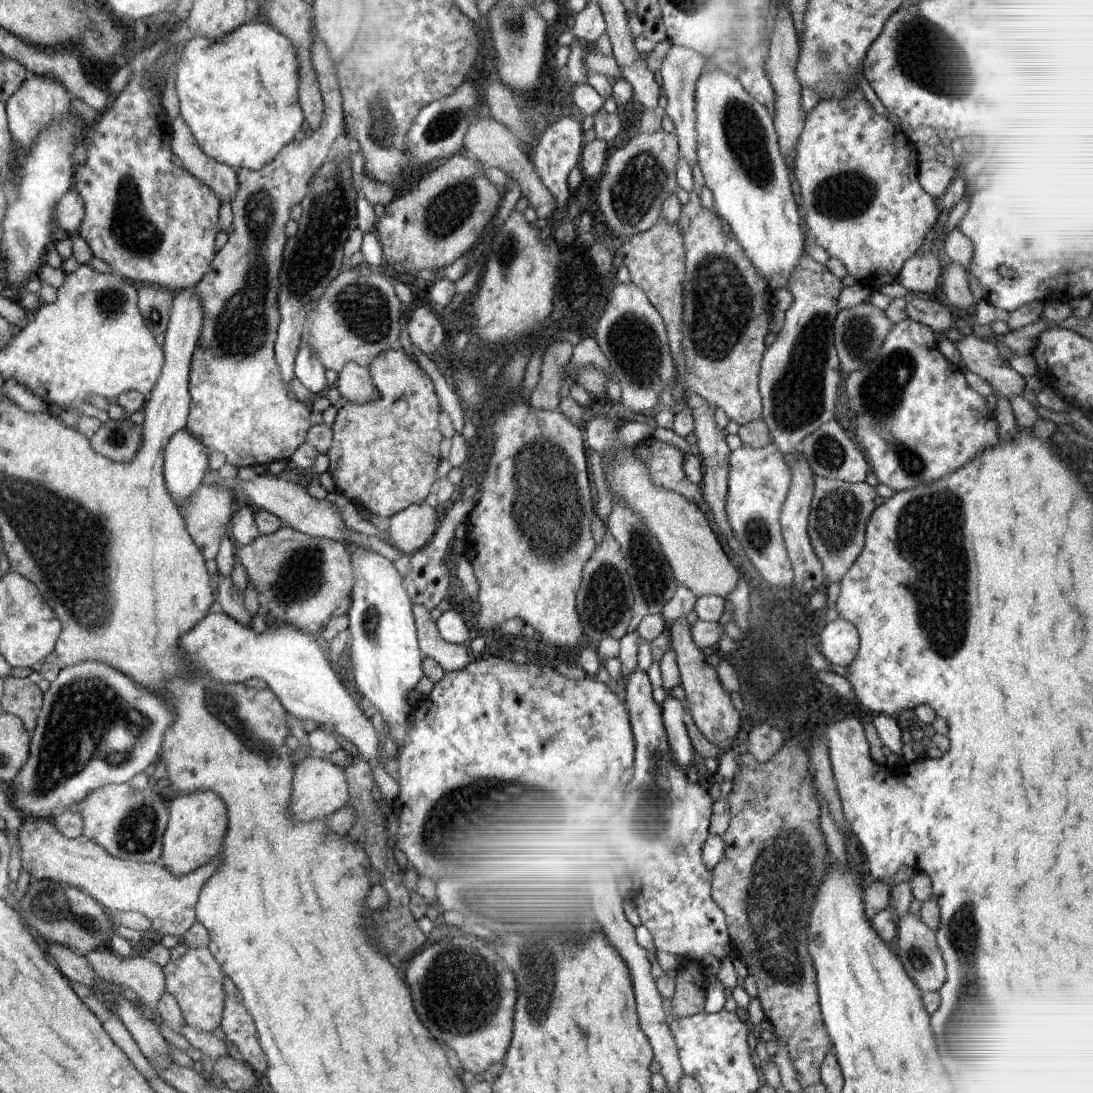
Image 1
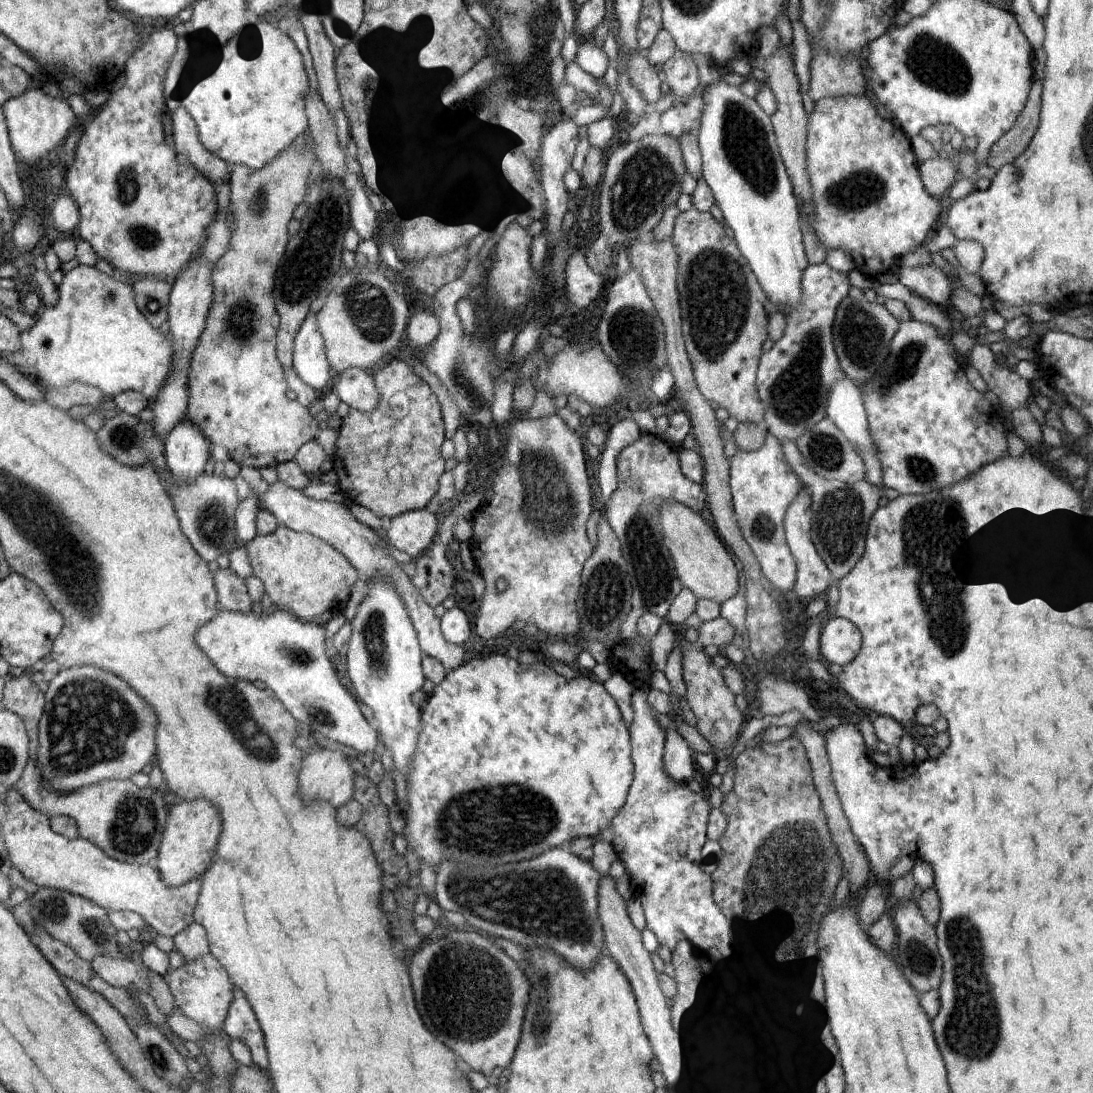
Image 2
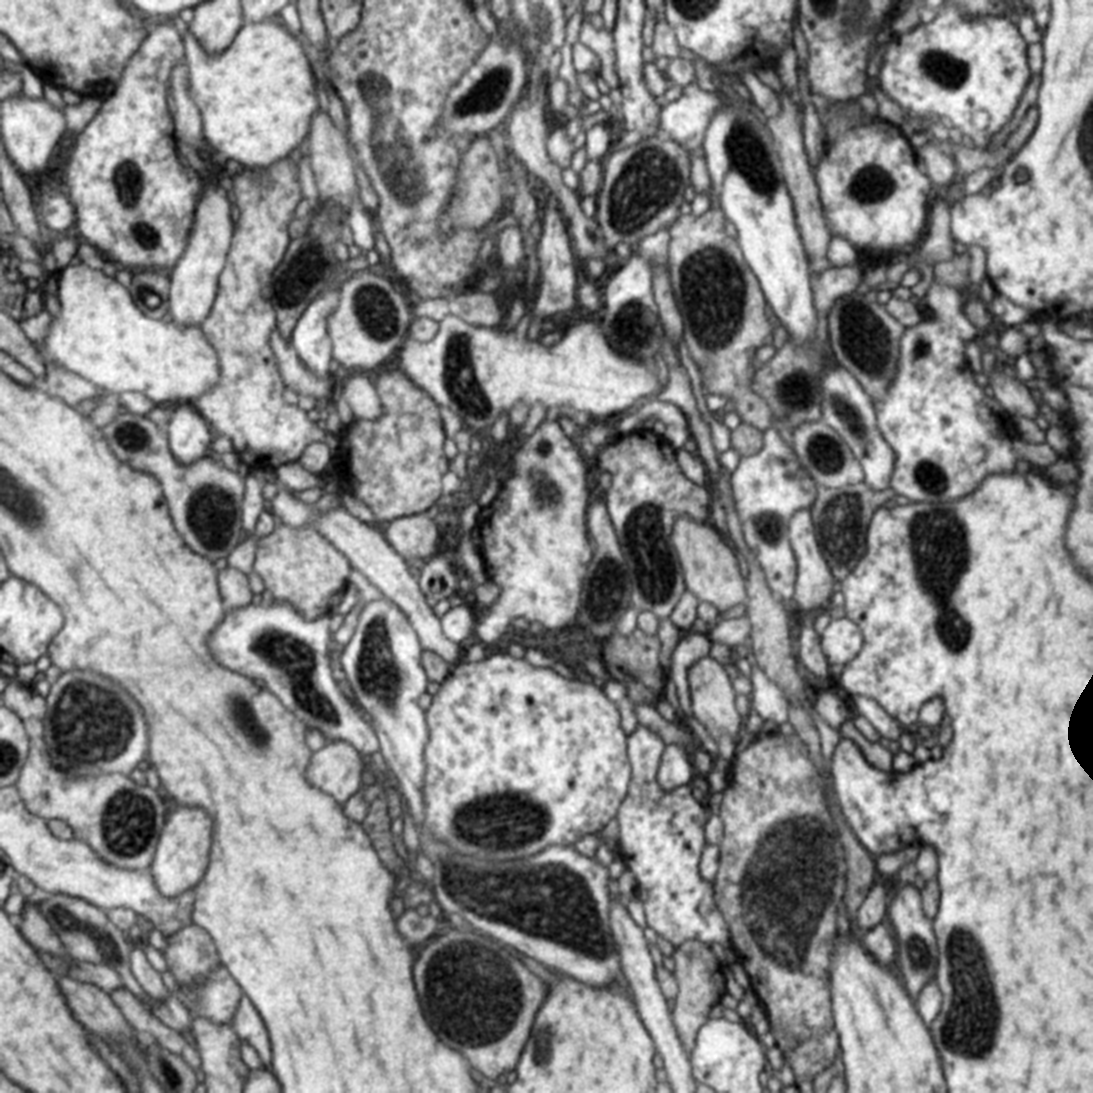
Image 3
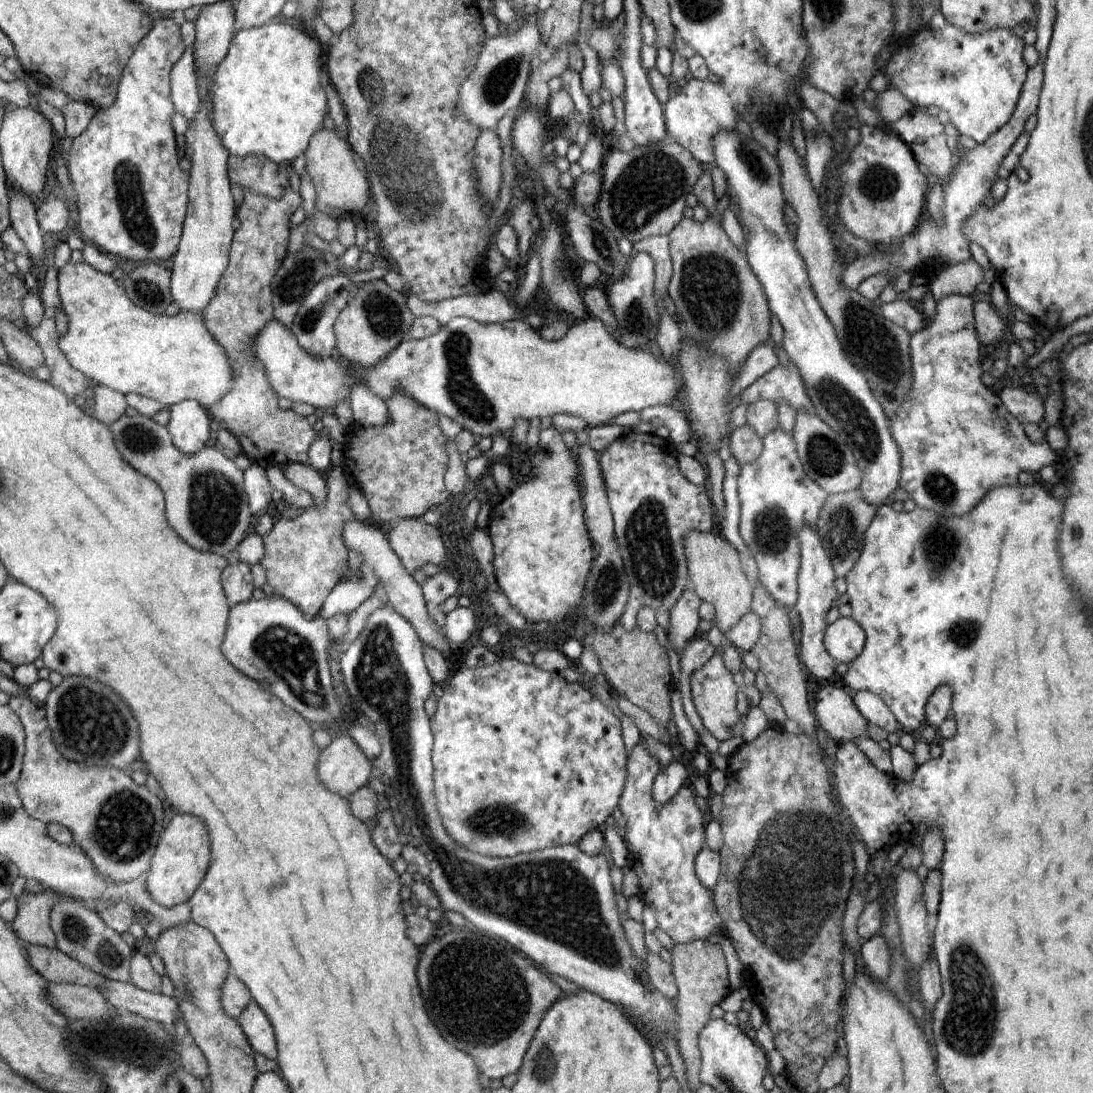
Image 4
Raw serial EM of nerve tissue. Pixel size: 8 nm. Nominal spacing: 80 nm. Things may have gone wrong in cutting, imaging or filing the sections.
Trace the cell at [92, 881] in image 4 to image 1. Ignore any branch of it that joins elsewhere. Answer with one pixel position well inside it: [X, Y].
[169, 902]

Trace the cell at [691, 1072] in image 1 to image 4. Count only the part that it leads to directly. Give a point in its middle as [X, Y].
[732, 1065]

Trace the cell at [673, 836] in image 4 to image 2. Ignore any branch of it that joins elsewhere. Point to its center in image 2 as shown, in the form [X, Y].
[660, 833]

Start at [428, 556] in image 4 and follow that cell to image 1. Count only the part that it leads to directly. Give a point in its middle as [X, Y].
[413, 528]

